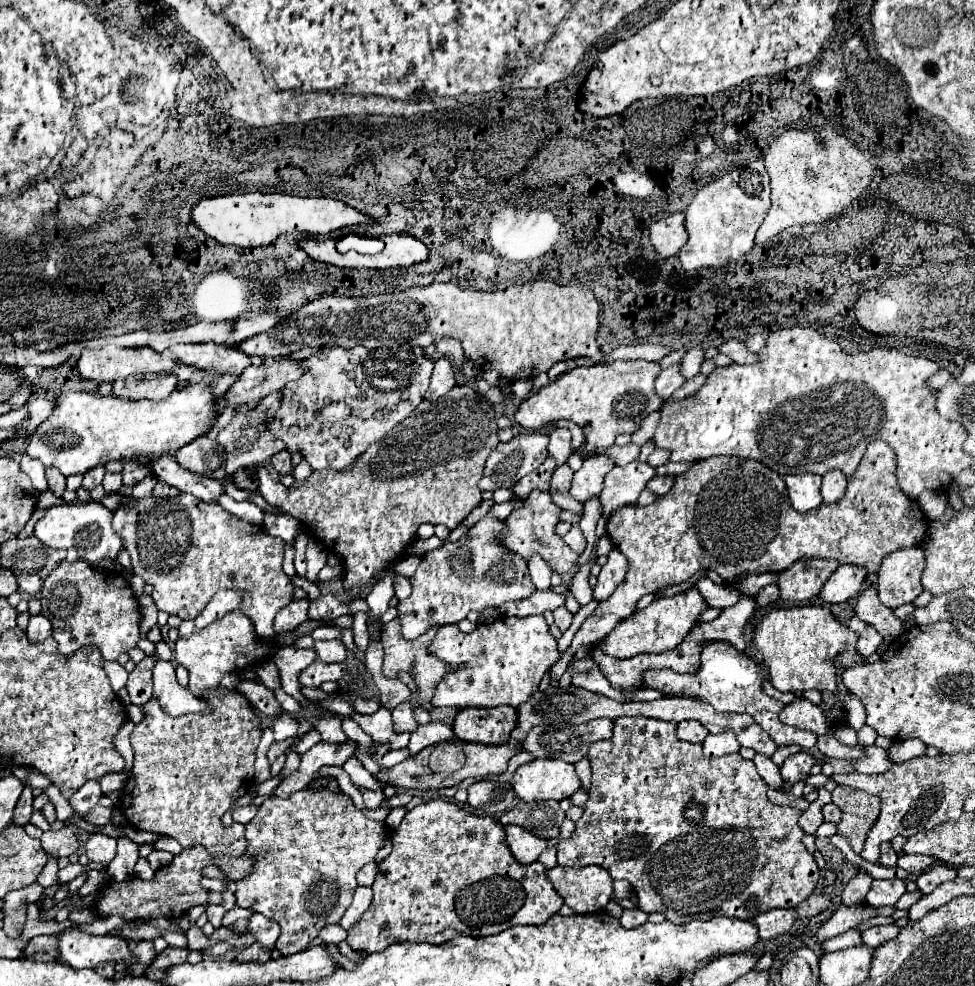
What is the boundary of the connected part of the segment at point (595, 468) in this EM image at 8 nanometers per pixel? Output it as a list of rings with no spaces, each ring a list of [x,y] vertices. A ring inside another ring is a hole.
[[[590,457],[582,463],[582,467],[574,473],[572,485],[570,485],[570,495],[586,503],[592,497],[598,497],[602,489],[602,457]]]

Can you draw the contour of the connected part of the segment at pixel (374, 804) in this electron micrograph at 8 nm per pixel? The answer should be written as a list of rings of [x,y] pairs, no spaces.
[[[366,789],[362,795],[364,795],[364,803],[366,803],[368,809],[378,809],[380,803],[384,801],[384,793],[382,791],[368,791]]]

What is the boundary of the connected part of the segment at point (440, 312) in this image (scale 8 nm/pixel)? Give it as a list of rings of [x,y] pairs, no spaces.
[[[432,283],[432,285],[426,285],[426,287],[410,287],[406,291],[398,291],[398,293],[380,293],[380,295],[370,295],[370,297],[350,297],[350,295],[326,295],[326,297],[320,297],[316,301],[310,301],[308,305],[304,305],[300,311],[292,313],[290,317],[282,319],[280,323],[276,323],[272,329],[264,331],[264,333],[258,333],[258,335],[252,335],[250,339],[244,339],[242,343],[234,345],[238,351],[254,357],[282,357],[286,353],[294,353],[306,345],[310,347],[316,347],[316,345],[326,345],[326,347],[332,347],[332,345],[338,345],[338,347],[344,347],[344,349],[350,349],[350,347],[356,347],[356,345],[362,345],[366,349],[378,349],[378,347],[396,347],[398,343],[404,343],[408,341],[410,347],[428,347],[430,343],[434,343],[436,339],[448,335],[448,337],[454,337],[454,339],[460,339],[464,351],[470,355],[470,359],[476,363],[476,367],[480,369],[498,369],[508,381],[516,381],[516,379],[532,379],[536,377],[538,373],[546,373],[556,361],[568,361],[572,357],[590,357],[592,361],[600,361],[604,359],[604,353],[600,351],[598,347],[598,341],[596,341],[596,331],[598,331],[598,313],[600,313],[600,303],[598,299],[594,297],[594,293],[586,287],[586,291],[570,291],[570,293],[504,293],[502,291],[480,291],[480,289],[460,289],[458,285],[454,283]]]

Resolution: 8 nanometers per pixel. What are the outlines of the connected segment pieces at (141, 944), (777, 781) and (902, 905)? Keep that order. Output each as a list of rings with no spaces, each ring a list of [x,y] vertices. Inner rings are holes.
[[[138,941],[138,943],[132,943],[130,945],[132,953],[136,953],[136,957],[140,957],[140,965],[150,965],[156,951],[152,945],[146,945],[146,941]]]
[[[757,753],[753,761],[759,775],[768,786],[776,788],[783,786],[783,780],[780,775],[780,767],[777,766],[770,757]]]
[[[916,889],[914,893],[904,893],[904,895],[900,897],[900,901],[896,903],[896,909],[910,909],[922,895],[924,895],[924,893],[920,893],[920,889]]]

